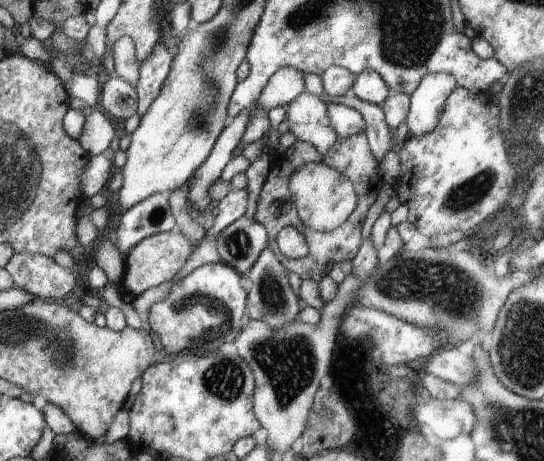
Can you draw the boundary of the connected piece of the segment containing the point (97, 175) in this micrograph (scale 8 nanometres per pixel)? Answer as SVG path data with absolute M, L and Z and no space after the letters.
M108 153L92 155L81 176L81 191L85 198L107 191L115 169Z

